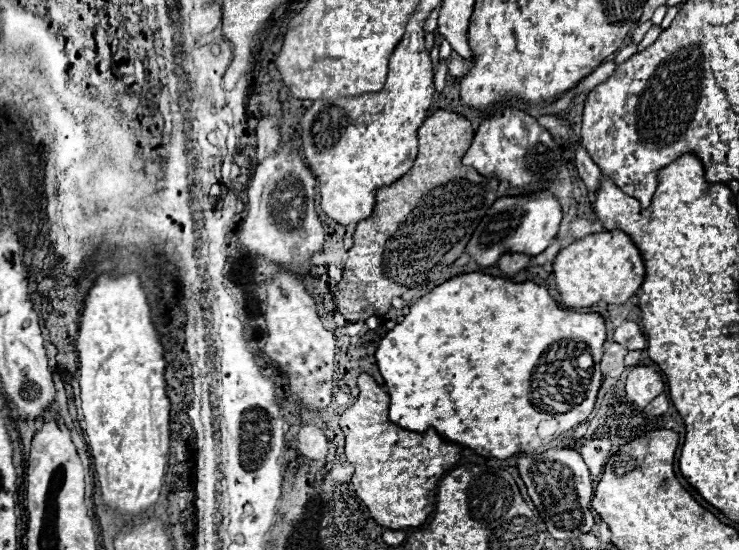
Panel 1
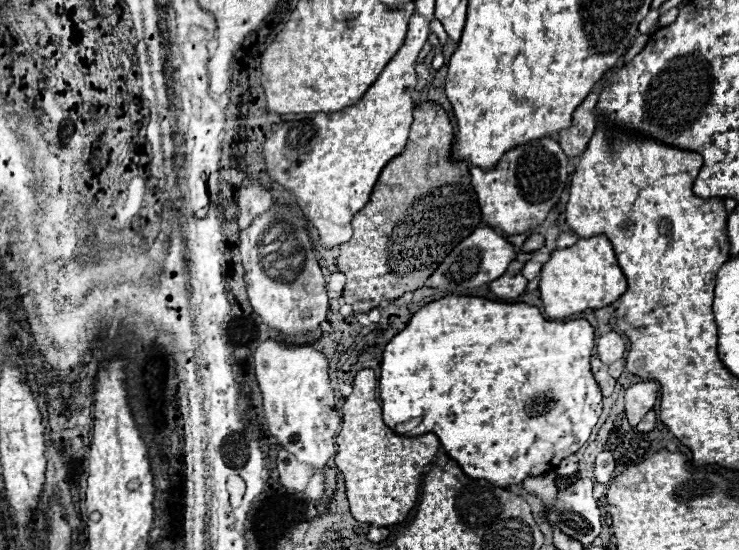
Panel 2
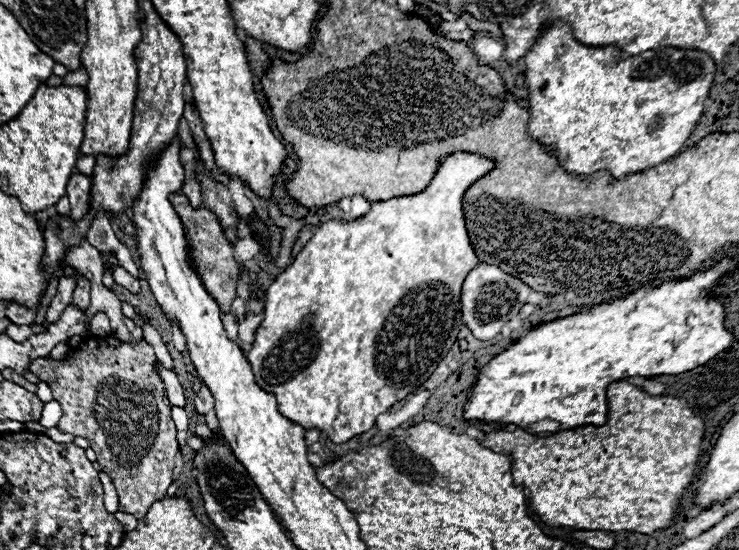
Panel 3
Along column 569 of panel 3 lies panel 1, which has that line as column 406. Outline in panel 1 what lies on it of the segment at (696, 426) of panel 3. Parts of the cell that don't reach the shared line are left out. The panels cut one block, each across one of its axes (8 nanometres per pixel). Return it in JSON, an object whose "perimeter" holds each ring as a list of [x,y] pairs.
{"perimeter":[[[370,374],[358,376],[360,394],[356,402],[340,416],[340,428],[346,436],[344,454],[354,466],[352,486],[366,504],[372,518],[390,530],[422,526],[436,504],[436,488],[442,476],[460,460],[462,446],[446,442],[436,430],[424,434],[404,430],[390,422],[390,396],[372,380]]]}

